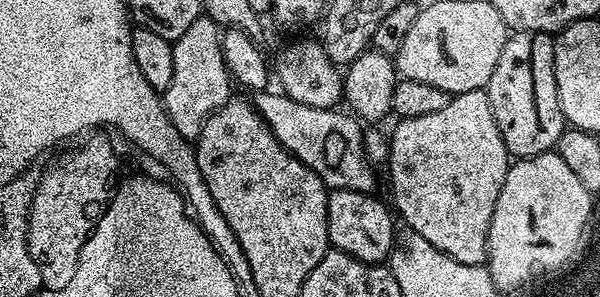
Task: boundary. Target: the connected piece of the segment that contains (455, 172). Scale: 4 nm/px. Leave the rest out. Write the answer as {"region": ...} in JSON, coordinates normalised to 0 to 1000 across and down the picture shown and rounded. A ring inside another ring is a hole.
{"region":[[[795,296],[793,303],[780,303],[752,320],[747,357],[740,357],[735,370],[725,370],[720,384],[707,384],[700,397],[680,397],[678,404],[665,401],[663,421],[657,431],[657,448],[648,448],[650,519],[647,535],[647,562],[650,559],[650,646],[657,657],[655,697],[663,697],[662,724],[670,724],[668,751],[678,768],[685,768],[693,788],[700,788],[700,801],[720,815],[720,828],[727,828],[727,842],[733,842],[740,855],[747,855],[753,869],[760,869],[760,882],[773,882],[775,889],[808,892],[813,875],[813,838],[817,828],[817,751],[820,747],[820,721],[827,707],[827,667],[833,667],[833,640],[843,609],[843,589],[853,549],[853,529],[847,502],[840,492],[840,465],[833,465],[833,438],[827,424],[827,397],[820,397],[820,343],[813,343],[813,316],[808,303]]]}

